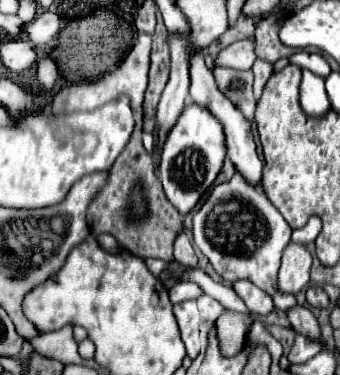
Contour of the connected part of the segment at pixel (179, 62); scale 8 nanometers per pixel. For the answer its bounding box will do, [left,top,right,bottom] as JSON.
[157,36,189,154]

